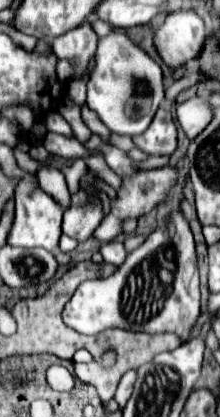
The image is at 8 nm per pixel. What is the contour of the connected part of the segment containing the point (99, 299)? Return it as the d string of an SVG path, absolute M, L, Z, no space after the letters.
M172 211L136 251L128 253L126 261L114 275L108 279L84 281L62 311L64 323L84 335L96 335L104 329L120 327L146 333L172 331L184 341L198 315L200 281L194 237L182 211Z

